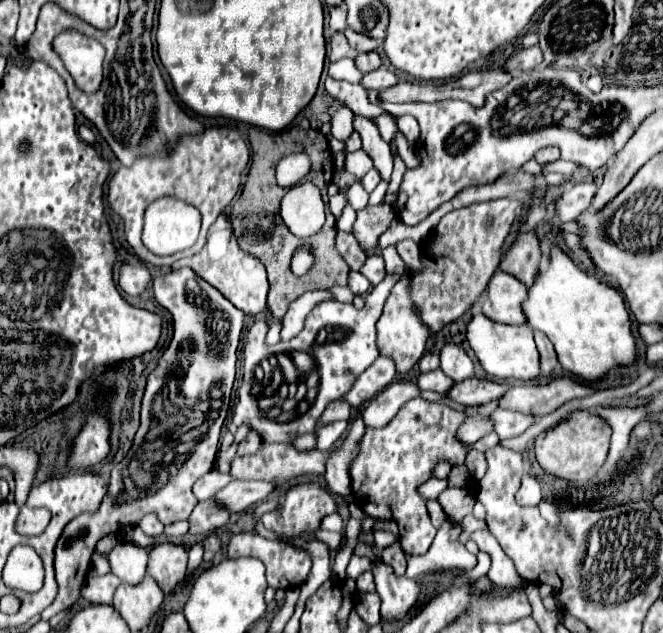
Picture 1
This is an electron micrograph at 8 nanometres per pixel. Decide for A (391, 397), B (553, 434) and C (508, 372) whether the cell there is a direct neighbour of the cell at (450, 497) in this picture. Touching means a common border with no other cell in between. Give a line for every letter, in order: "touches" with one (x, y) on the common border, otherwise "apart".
A: apart
B: apart
C: apart

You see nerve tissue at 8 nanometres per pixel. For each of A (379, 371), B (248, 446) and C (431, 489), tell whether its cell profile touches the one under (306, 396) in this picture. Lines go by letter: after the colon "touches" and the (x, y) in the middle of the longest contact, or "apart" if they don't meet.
A: touches (360, 375)
B: touches (258, 435)
C: apart

